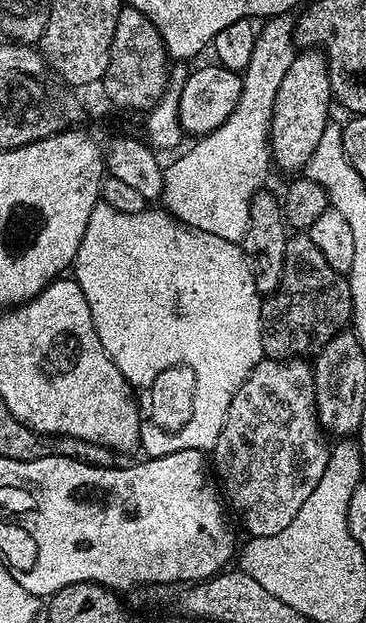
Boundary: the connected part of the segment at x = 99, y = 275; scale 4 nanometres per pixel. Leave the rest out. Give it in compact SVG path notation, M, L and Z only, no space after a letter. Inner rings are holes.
M99 204L91 212L91 220L87 224L87 232L83 234L83 240L79 244L79 252L73 261L71 274L76 278L79 288L83 288L83 296L87 296L87 304L91 308L91 320L95 320L95 332L99 332L99 340L103 344L107 356L111 356L115 368L119 368L119 372L123 372L123 376L130 386L148 388L155 380L155 376L159 376L159 372L163 372L163 368L171 368L172 366L186 366L195 372L195 412L191 412L191 424L188 424L191 426L191 438L181 438L177 434L177 440L165 440L164 444L162 442L157 442L157 444L141 442L140 449L143 451L144 457L158 458L180 450L212 452L217 446L219 432L223 432L223 424L227 420L227 408L231 408L231 400L235 396L235 392L239 392L239 388L247 380L247 376L251 376L251 372L261 363L263 357L259 333L263 298L255 288L255 280L249 267L249 261L245 259L244 249L238 243L223 240L223 236L211 236L211 232L192 230L190 226L183 225L168 212L157 214L153 218L152 209L149 208L138 214L124 214L123 212L115 212L115 208L110 206ZM209 342L217 342L217 382L213 382L212 376L209 375Z

